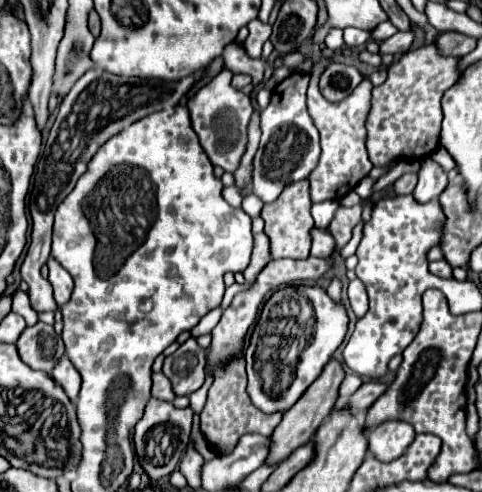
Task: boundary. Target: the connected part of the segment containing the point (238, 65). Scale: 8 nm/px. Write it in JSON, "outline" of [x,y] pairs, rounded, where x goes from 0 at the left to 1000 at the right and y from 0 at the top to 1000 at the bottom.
{"outline":[[[477,89],[477,93],[469,93],[461,114],[465,114],[465,138],[481,142],[485,150],[515,150],[523,159],[523,175],[535,175],[548,163],[552,126],[515,118],[515,110],[506,106],[502,93]]]}

